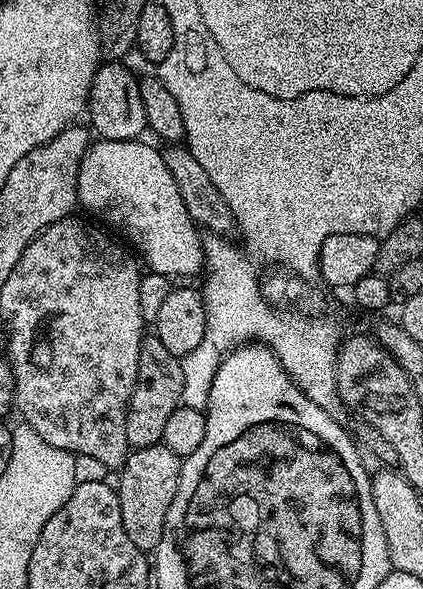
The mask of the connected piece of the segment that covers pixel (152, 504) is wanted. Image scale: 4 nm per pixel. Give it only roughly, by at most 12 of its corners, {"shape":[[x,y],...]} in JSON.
{"shape":[[131,449],[117,475],[124,532],[157,550],[182,459]]}

